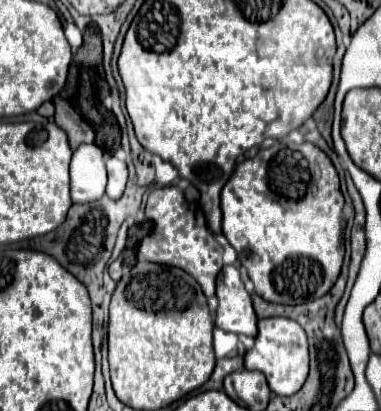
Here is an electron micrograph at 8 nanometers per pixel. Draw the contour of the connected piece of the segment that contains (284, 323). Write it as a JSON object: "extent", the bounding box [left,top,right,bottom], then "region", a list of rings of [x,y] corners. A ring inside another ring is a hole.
{"extent":[244,317,308,395],"region":[[[268,317],[258,321],[258,335],[254,339],[254,353],[244,355],[244,367],[250,371],[262,371],[276,395],[294,395],[308,375],[308,343],[304,329],[288,317]]]}

